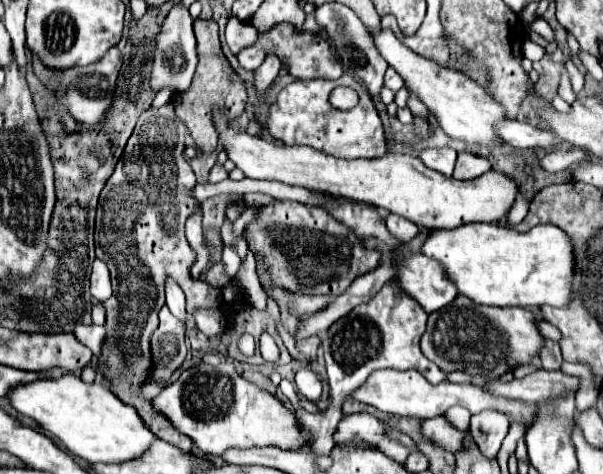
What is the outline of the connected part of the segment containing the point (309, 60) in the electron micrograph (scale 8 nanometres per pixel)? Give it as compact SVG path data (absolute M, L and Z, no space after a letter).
M279 23L269 33L259 35L259 41L253 47L243 49L237 55L237 59L239 59L241 67L245 67L245 69L257 69L263 63L263 59L265 59L265 55L269 51L276 53L282 64L286 66L288 72L295 79L317 79L317 77L323 77L323 79L339 79L343 75L343 65L333 55L331 43L327 39L323 39L321 35L311 33L311 31L295 33L295 27L293 25L287 25L287 23Z

